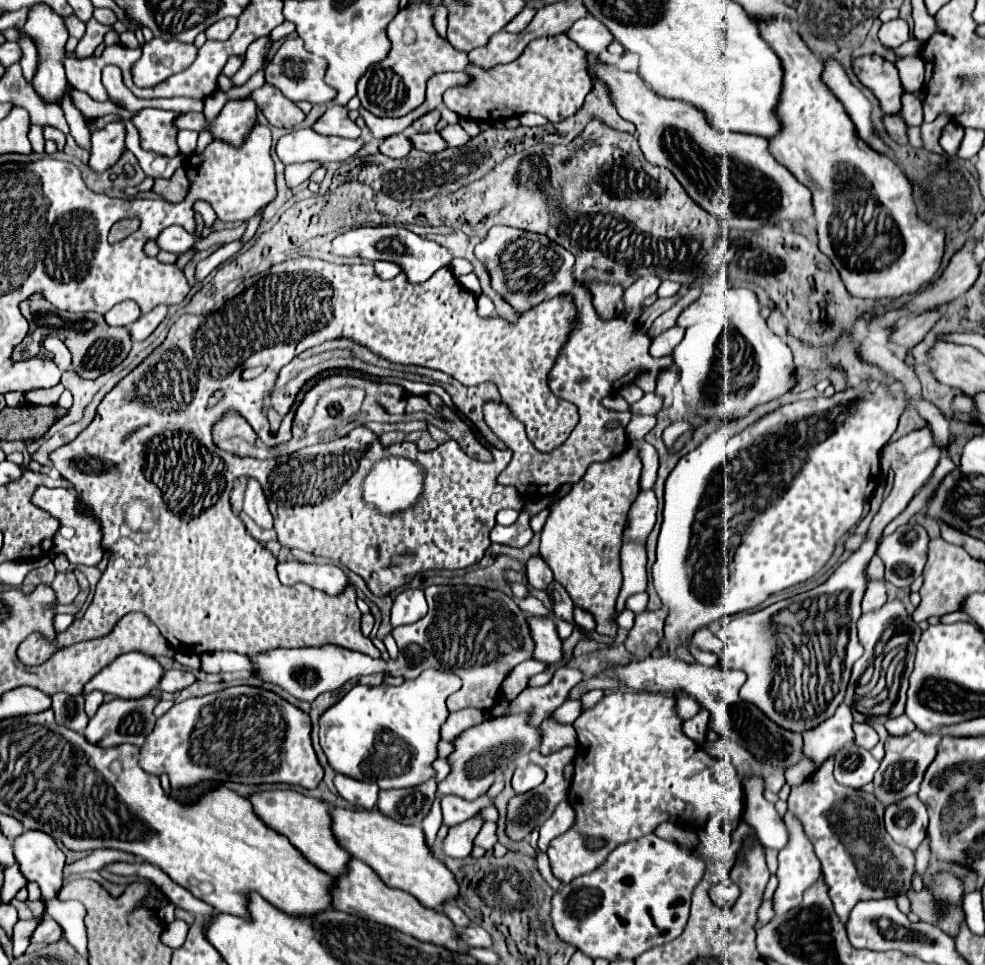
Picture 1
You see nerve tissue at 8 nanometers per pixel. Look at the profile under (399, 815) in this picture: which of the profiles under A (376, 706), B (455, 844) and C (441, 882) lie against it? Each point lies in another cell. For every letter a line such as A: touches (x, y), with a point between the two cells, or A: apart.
A: touches (407, 787)
B: apart
C: touches (395, 820)

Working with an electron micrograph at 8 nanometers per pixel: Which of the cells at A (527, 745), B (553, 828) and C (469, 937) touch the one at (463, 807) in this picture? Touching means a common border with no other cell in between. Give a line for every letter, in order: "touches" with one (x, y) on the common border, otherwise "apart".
A: touches (462, 798)
B: apart
C: apart

